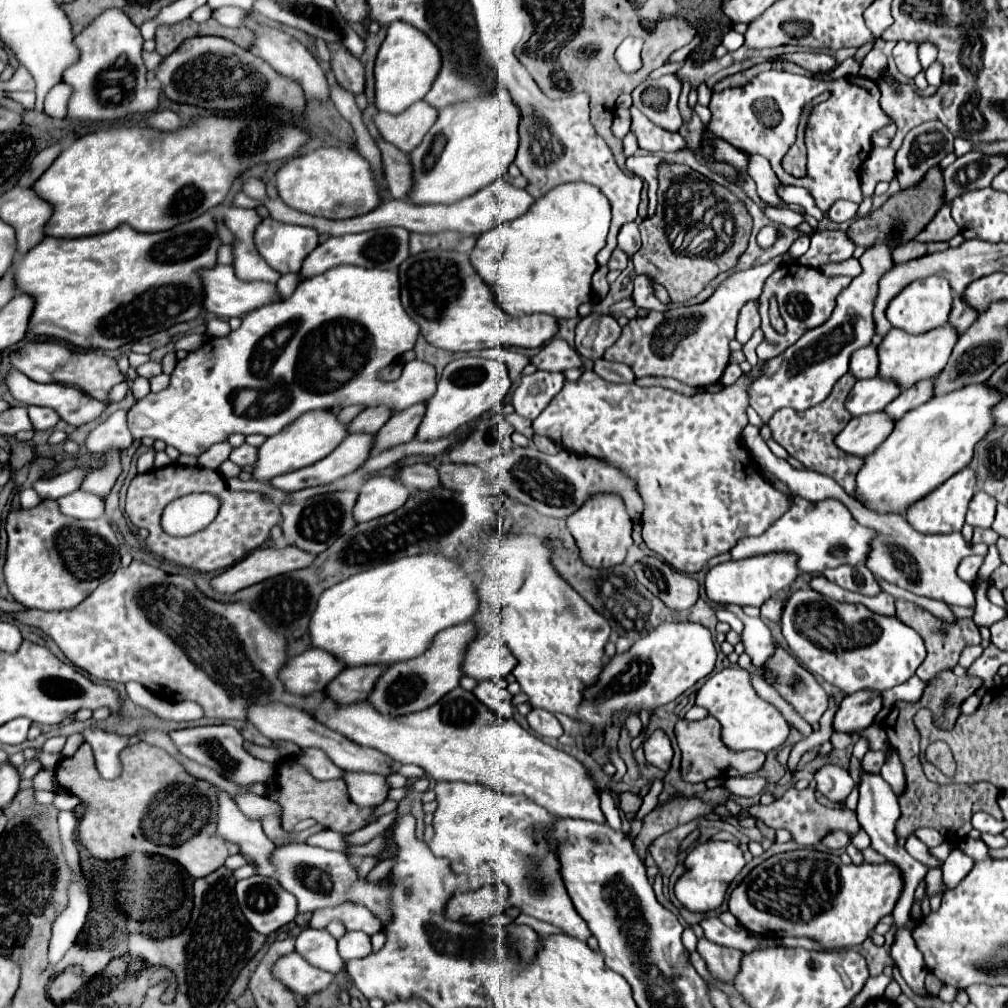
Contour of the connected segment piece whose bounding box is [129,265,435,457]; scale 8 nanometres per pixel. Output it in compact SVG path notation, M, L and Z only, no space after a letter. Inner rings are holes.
M357 265L333 267L323 275L301 281L289 299L245 315L237 331L231 331L227 337L211 339L211 351L207 341L201 349L189 353L187 359L177 363L171 375L171 385L165 391L149 393L129 409L129 429L135 439L163 439L179 453L199 457L205 449L213 443L225 441L231 433L259 433L271 437L293 423L299 415L313 409L343 409L347 405L361 403L367 407L387 405L397 413L419 401L427 401L435 393L435 385L423 391L413 391L389 389L385 387L387 383L379 381L379 371L405 351L413 349L417 335L419 327L405 313L399 299L397 271L377 267L365 269ZM241 389L255 389L259 393L251 407L237 407Z

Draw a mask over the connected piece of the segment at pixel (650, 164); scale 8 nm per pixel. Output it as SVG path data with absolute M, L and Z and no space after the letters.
M657 155L627 159L627 169L649 185L649 215L655 213L655 205L657 205L657 195L655 195L657 193L657 167L661 163L665 163L665 161L661 161L661 157L657 157Z

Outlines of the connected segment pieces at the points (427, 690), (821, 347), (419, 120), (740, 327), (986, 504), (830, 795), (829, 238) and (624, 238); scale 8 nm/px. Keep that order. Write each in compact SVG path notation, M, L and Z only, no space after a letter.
M473 621L449 627L441 631L433 645L419 655L417 659L409 659L405 663L395 663L385 671L385 675L377 681L373 693L369 695L369 703L377 707L377 711L387 715L407 715L421 709L427 709L429 705L437 703L445 693L453 691L459 685L459 679L465 675L461 671L463 655L467 645L477 637L477 625Z
M891 231L887 235L885 243L877 243L871 249L867 249L859 263L863 267L863 273L851 281L851 285L841 291L837 297L837 307L829 321L825 321L821 327L815 327L807 331L795 345L791 345L781 355L781 365L773 373L765 373L761 379L753 381L749 395L751 395L751 407L757 411L757 415L767 423L771 415L785 407L785 405L807 405L813 407L829 397L829 391L837 383L839 377L843 377L849 371L849 357L859 347L865 347L871 343L875 331L873 331L873 299L877 297L877 283L881 281L881 275L893 267L893 241L899 239L899 231Z
M417 101L403 113L377 113L375 125L381 137L405 153L411 153L437 119L437 109L425 101Z
M749 301L747 305L745 305L745 309L741 309L741 315L739 315L739 323L737 323L737 341L741 343L741 345L745 345L749 339L751 339L751 335L753 335L753 331L759 327L759 313L757 313L757 301Z
M977 491L969 503L967 511L967 523L971 527L991 527L995 517L995 505L997 501L983 491Z
M837 765L821 767L815 775L815 781L817 781L819 793L825 795L831 803L843 803L855 787L853 777Z
M817 231L811 237L811 247L805 253L805 265L819 269L825 263L839 263L853 257L855 245L847 231Z
M627 223L621 227L619 233L619 249L623 249L627 255L633 255L641 247L641 237L637 223Z

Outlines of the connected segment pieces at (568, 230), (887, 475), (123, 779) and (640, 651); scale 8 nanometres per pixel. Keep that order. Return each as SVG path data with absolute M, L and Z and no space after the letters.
M563 183L559 187L555 187L553 191L549 191L543 199L537 199L531 209L515 219L515 221L509 221L509 223L503 223L501 227L495 227L493 231L487 231L483 235L477 237L477 245L473 247L473 251L469 253L469 259L473 263L473 269L479 273L479 277L493 289L495 297L497 297L497 305L509 313L509 315L531 315L531 313L547 313L547 315L553 315L555 319L573 319L577 317L577 307L581 303L587 303L593 295L591 295L591 275L595 273L597 269L597 253L605 247L605 239L607 239L607 233L609 233L609 221L611 221L611 211L609 211L609 201L605 199L605 195L589 185L589 183Z
M977 383L957 389L949 395L937 395L937 399L933 397L929 403L923 403L921 407L909 411L905 419L897 421L893 433L877 447L877 451L865 457L865 465L857 473L859 501L875 509L877 513L903 513L911 503L937 489L951 475L971 463L975 445L995 427L993 407L1001 403L1001 399L1005 399L1001 391L995 391L995 387L989 387L989 383Z
M143 741L129 745L121 751L123 775L115 781L105 781L95 769L95 759L89 743L83 743L77 753L69 759L63 759L57 767L57 781L67 791L81 799L87 805L85 815L79 823L79 839L87 847L87 851L103 861L121 859L133 851L145 851L149 855L163 855L177 863L181 863L189 875L195 879L205 877L217 871L225 859L233 853L239 853L235 843L225 843L225 839L217 839L217 787L191 777L185 767L173 759L167 751L159 747L151 747Z
M661 623L657 629L649 631L639 639L627 653L615 655L605 663L605 671L599 683L585 689L585 699L579 707L581 719L589 725L611 725L615 711L639 713L641 709L655 709L681 693L691 689L699 679L707 677L715 669L717 651L711 639L711 631L701 623Z

